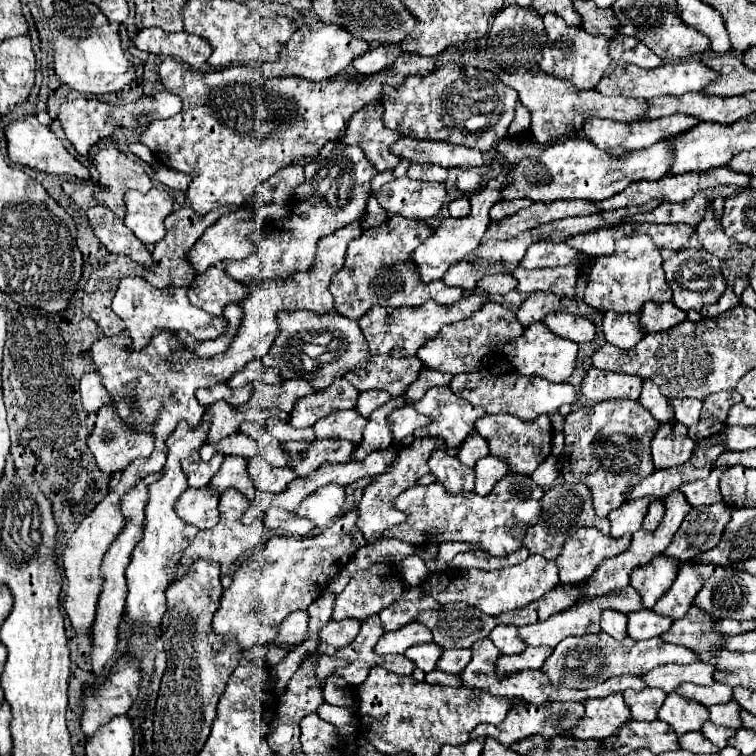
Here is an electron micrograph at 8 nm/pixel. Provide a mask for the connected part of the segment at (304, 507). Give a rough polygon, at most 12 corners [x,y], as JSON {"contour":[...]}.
{"contour":[[326,485],[304,499],[296,515],[324,529],[340,517],[346,491]]}

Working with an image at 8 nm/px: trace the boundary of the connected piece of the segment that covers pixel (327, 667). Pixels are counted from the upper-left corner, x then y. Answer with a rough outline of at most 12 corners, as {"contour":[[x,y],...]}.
{"contour":[[332,655],[318,657],[318,679],[324,681],[336,671],[346,665],[344,659]]}

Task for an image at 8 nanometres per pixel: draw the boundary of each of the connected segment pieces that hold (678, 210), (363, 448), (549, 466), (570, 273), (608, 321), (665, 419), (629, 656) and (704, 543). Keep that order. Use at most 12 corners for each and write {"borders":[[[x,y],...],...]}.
{"borders":[[[716,187],[684,203],[662,203],[642,221],[696,227],[716,197],[740,187]],[[406,397],[378,407],[350,461],[364,461],[372,451],[394,443],[388,413],[406,405]],[[550,457],[532,473],[542,489],[560,475],[558,457]],[[576,265],[516,267],[520,293],[574,297]],[[606,311],[606,341],[630,349],[644,337],[638,313]],[[644,381],[638,401],[660,425],[674,419],[656,383]],[[566,637],[544,661],[554,687],[588,689],[656,665],[696,663],[664,639]],[[724,501],[694,507],[664,555],[686,563],[712,549],[730,519]]]}

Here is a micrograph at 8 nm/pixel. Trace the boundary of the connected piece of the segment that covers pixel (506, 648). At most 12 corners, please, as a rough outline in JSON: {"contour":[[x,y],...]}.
{"contour":[[498,625],[490,633],[492,643],[514,655],[526,649],[514,625]]}

